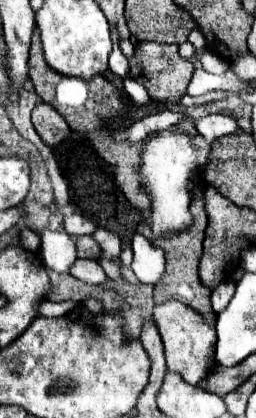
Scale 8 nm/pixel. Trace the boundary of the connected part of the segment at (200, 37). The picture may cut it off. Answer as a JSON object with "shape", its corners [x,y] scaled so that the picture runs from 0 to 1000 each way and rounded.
{"shape":[[[758,69],[734,84],[734,98],[762,115],[762,127],[777,129],[805,117],[805,93],[777,69]]]}

